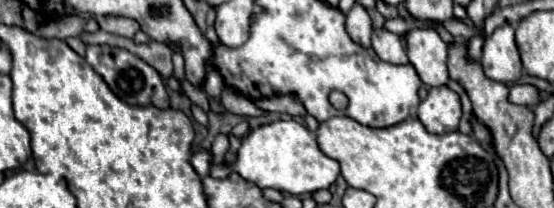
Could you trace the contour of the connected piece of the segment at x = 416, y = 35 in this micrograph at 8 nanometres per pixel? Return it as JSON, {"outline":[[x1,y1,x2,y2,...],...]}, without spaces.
{"outline":[[412,28,404,32,408,58,426,86,442,86,448,82,446,56,448,46,434,28]]}

